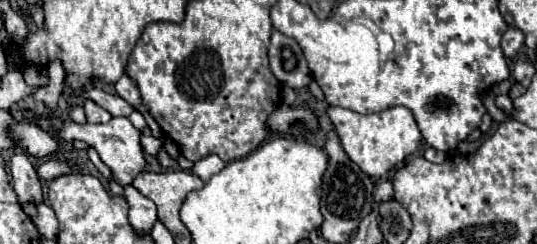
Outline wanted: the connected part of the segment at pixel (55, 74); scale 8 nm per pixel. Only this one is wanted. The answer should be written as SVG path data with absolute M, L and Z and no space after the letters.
M53 61L47 71L49 71L49 83L43 85L43 87L39 87L35 93L31 93L29 99L31 101L45 103L53 111L57 107L57 99L63 93L63 77L65 77L65 71L63 71L63 67L61 67L59 61Z

